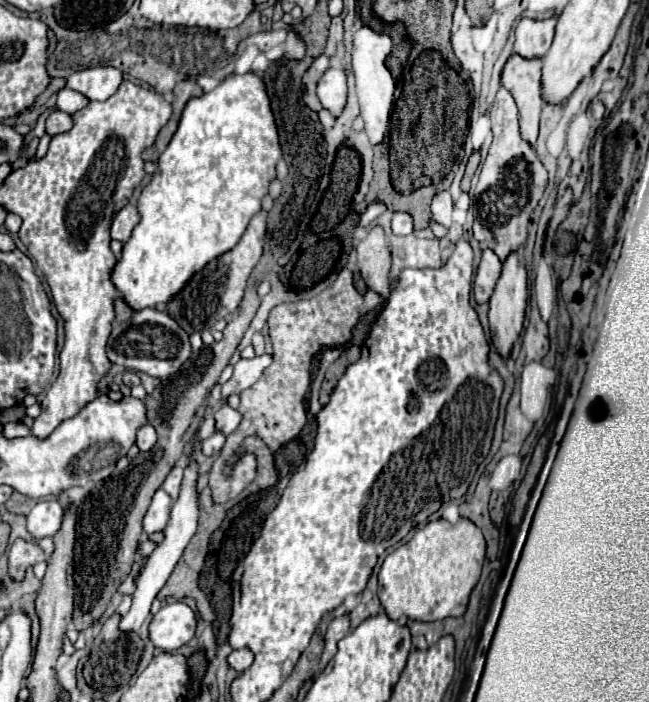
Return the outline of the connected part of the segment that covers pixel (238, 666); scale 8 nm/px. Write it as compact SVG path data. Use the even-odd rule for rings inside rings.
M248 648L234 650L234 652L228 656L228 664L230 664L230 668L234 668L234 670L240 672L240 674L242 674L246 668L250 668L252 660L254 660L254 654L252 654Z

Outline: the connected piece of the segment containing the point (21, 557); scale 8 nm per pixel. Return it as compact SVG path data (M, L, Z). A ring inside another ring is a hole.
M16 540L8 552L10 560L10 574L20 580L24 570L28 566L34 566L36 562L42 562L46 560L46 554L42 552L42 548L36 544L36 542L24 542L24 540Z

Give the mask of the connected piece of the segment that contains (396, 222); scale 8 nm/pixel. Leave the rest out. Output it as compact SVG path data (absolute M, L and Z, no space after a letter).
M394 212L392 216L392 232L396 236L412 234L412 216L406 212Z

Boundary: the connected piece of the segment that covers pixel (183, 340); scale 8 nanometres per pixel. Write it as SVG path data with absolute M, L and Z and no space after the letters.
M146 308L146 310L134 312L122 324L114 322L112 334L108 338L106 354L110 362L120 364L128 370L144 372L154 378L168 378L174 372L178 372L178 368L182 368L182 364L190 358L192 346L190 346L188 332L174 318L170 318L164 310Z

